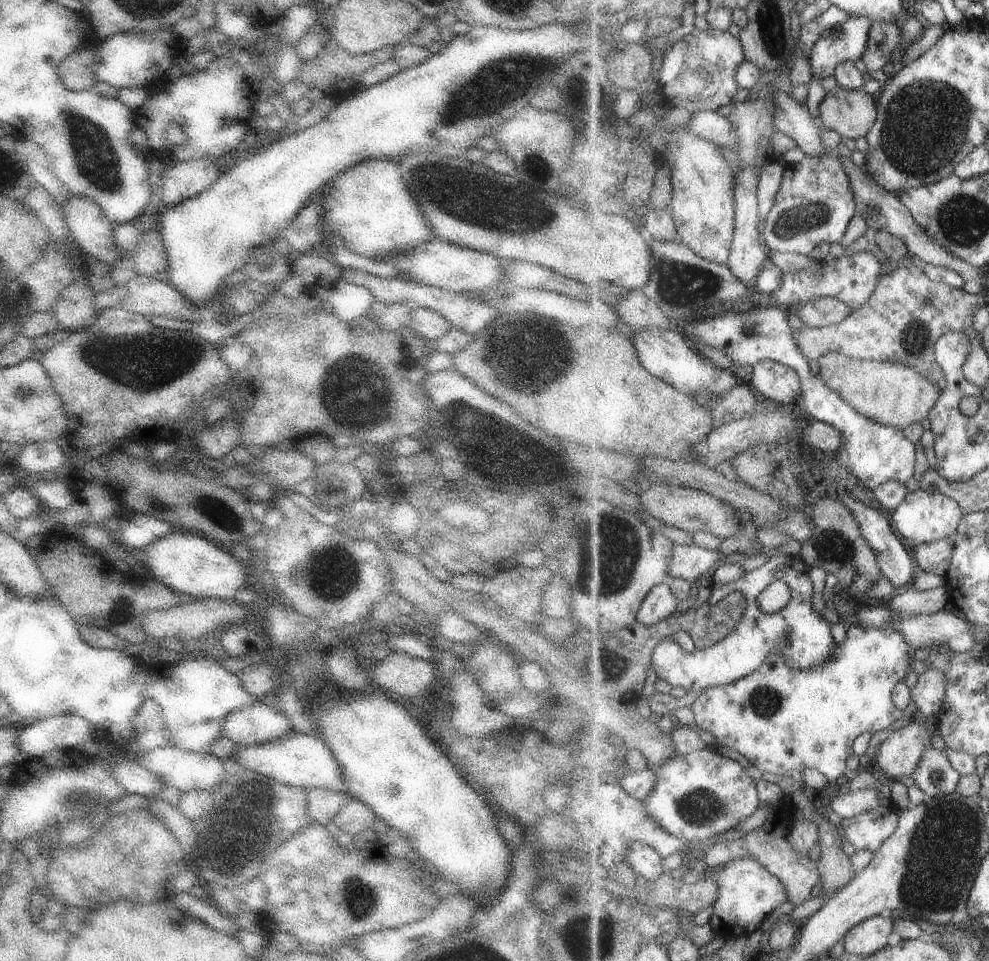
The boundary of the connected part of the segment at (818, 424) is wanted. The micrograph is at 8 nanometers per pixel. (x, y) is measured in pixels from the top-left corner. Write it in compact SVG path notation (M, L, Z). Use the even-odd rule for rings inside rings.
M813 419L803 431L801 442L824 453L838 454L846 446L846 436L827 421Z

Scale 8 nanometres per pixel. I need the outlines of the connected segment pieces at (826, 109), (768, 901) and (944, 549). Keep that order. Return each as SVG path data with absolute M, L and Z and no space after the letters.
M837 85L827 93L815 118L820 128L838 132L844 140L858 140L875 127L879 119L879 102L866 90L848 90Z
M750 856L735 858L724 866L709 870L706 874L720 884L720 898L714 906L710 924L718 937L728 941L741 936L756 937L762 923L772 912L776 912L784 902L789 901L786 884L778 876L774 876L769 868Z
M952 535L933 543L917 545L915 558L918 566L928 572L936 572L940 576L947 576L951 567L951 560L957 547Z

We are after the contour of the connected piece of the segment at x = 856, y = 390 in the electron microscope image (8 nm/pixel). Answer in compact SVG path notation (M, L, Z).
M830 352L818 360L822 367L824 382L842 394L842 398L870 420L889 424L905 431L912 424L929 418L930 412L942 396L942 388L928 374L918 372L906 364L892 361L854 358L842 352Z

